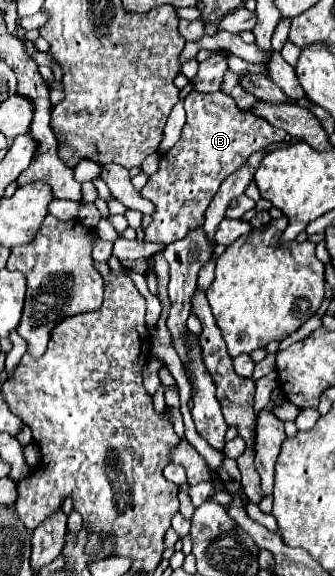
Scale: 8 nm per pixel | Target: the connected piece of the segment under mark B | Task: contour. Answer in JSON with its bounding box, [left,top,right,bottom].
[141,90,287,244]

